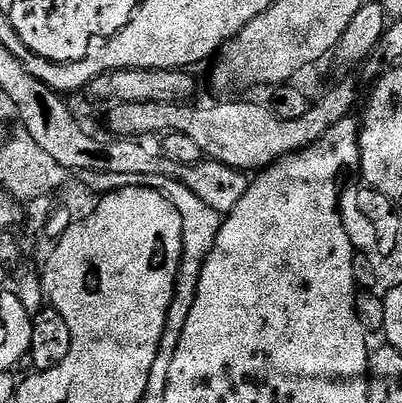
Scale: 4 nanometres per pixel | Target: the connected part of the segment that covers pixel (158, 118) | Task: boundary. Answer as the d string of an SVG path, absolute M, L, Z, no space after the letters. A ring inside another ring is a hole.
M346 78L330 89L310 111L296 119L280 118L259 101L224 102L204 108L194 108L192 104L146 102L116 104L108 116L109 133L115 137L132 137L165 134L184 134L200 144L207 157L222 161L231 168L243 172L263 170L276 164L282 157L308 148L322 138L330 127L353 115L360 92L360 84L354 78Z

